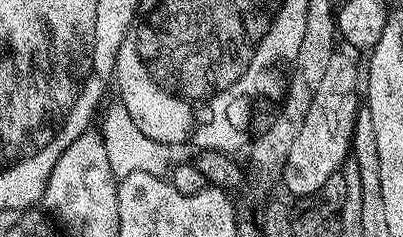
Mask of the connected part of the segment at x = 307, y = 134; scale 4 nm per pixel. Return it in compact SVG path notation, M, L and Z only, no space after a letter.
M339 50L331 58L319 90L315 90L311 110L307 110L307 119L303 121L295 142L291 142L291 154L287 154L283 181L285 180L285 188L293 198L315 194L315 190L319 190L319 186L323 186L327 178L338 175L344 169L345 161L350 159L359 107L357 108L357 64L348 54L350 55L348 51Z

